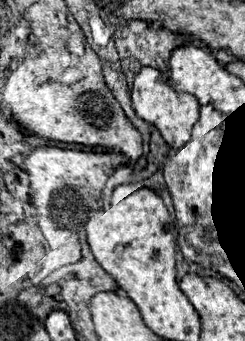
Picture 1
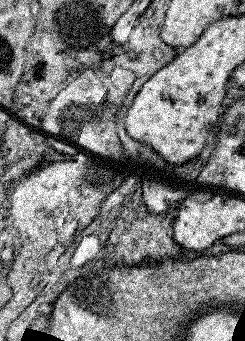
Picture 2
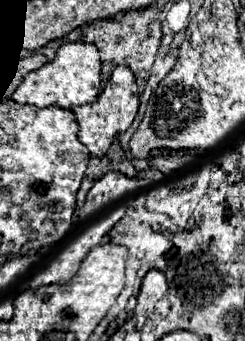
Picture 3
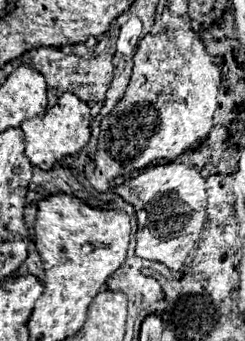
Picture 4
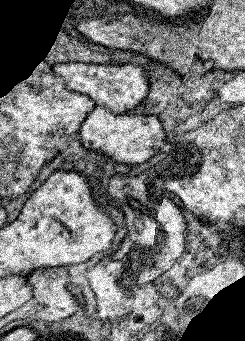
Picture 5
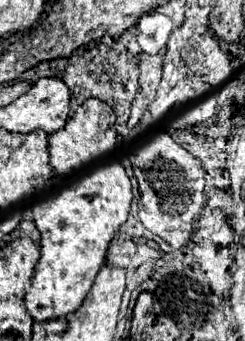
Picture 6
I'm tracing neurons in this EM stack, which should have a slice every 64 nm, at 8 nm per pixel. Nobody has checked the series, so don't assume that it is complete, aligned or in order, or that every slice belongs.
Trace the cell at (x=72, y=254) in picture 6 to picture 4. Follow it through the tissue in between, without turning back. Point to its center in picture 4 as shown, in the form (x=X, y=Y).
(x=88, y=244)

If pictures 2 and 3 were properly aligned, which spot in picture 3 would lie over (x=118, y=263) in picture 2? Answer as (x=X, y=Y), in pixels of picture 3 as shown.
(x=144, y=9)

